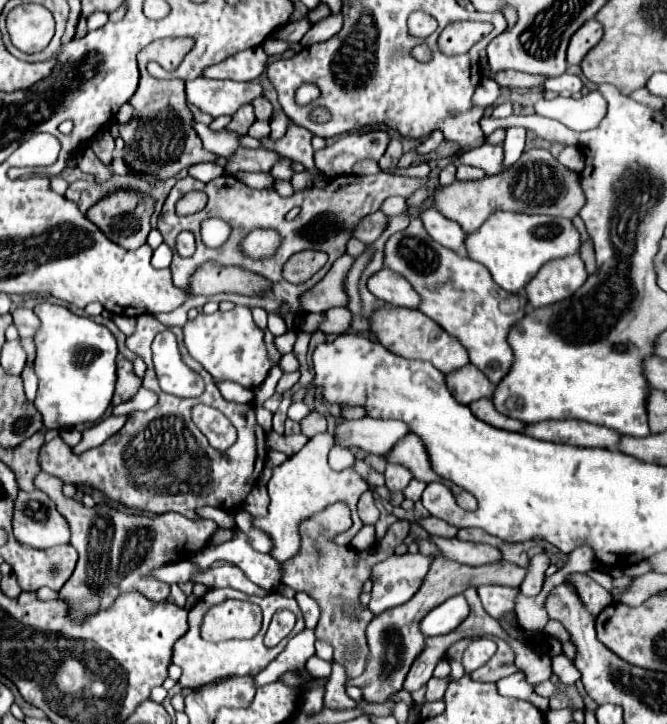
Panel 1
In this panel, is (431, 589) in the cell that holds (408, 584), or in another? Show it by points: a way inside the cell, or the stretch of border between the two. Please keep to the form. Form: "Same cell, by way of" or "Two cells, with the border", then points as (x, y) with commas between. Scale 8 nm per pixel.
Two cells, with the border (374, 616), (382, 615), (393, 607), (399, 607), (399, 605), (407, 603), (421, 588), (425, 575), (429, 572), (432, 560)

